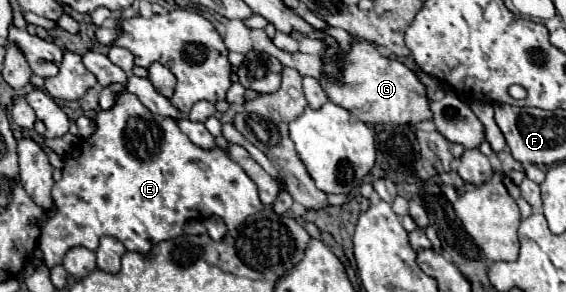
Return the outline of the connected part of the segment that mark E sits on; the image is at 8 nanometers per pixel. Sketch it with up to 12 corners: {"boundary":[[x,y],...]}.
{"boundary":[[129,91],[65,157],[49,269],[263,209],[221,147]]}

